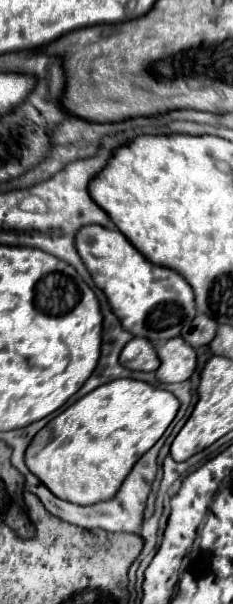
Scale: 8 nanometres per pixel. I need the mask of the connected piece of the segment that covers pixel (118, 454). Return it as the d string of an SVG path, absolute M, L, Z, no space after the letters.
M114 379L54 417L26 449L26 467L60 499L94 505L112 499L134 463L162 437L178 413L178 399L146 381Z

